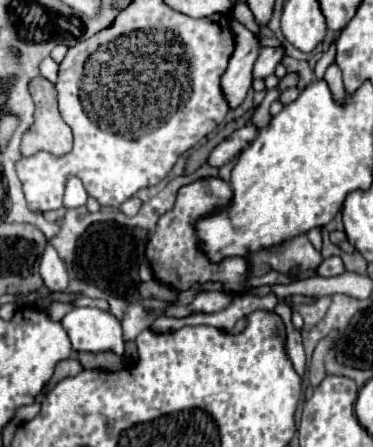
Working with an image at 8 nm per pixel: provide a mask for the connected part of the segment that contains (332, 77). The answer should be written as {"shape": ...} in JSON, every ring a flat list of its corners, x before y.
{"shape":[[332,63,332,65,326,69,324,81,328,83,328,87,330,87,330,91,332,91,334,101,342,105,342,103,346,101,346,91,344,91,344,85,342,85,342,73,340,73,338,65,334,65,334,63]]}

